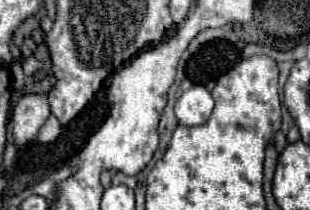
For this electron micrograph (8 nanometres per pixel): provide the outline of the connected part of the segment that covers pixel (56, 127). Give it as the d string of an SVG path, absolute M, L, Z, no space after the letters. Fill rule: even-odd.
M49 116L49 118L45 120L45 124L41 126L37 140L39 140L41 144L49 144L49 142L55 142L55 140L59 138L59 134L61 134L61 124L57 122L57 118Z

